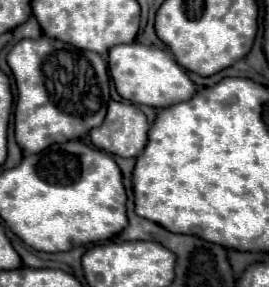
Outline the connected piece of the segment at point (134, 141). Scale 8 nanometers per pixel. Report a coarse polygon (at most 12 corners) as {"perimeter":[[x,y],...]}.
{"perimeter":[[110,101],[90,141],[118,157],[138,157],[148,119],[136,105]]}

